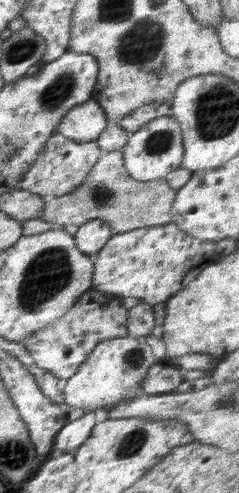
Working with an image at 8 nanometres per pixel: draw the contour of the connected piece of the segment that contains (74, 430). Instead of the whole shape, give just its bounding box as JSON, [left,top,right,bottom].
[50,410,96,457]

